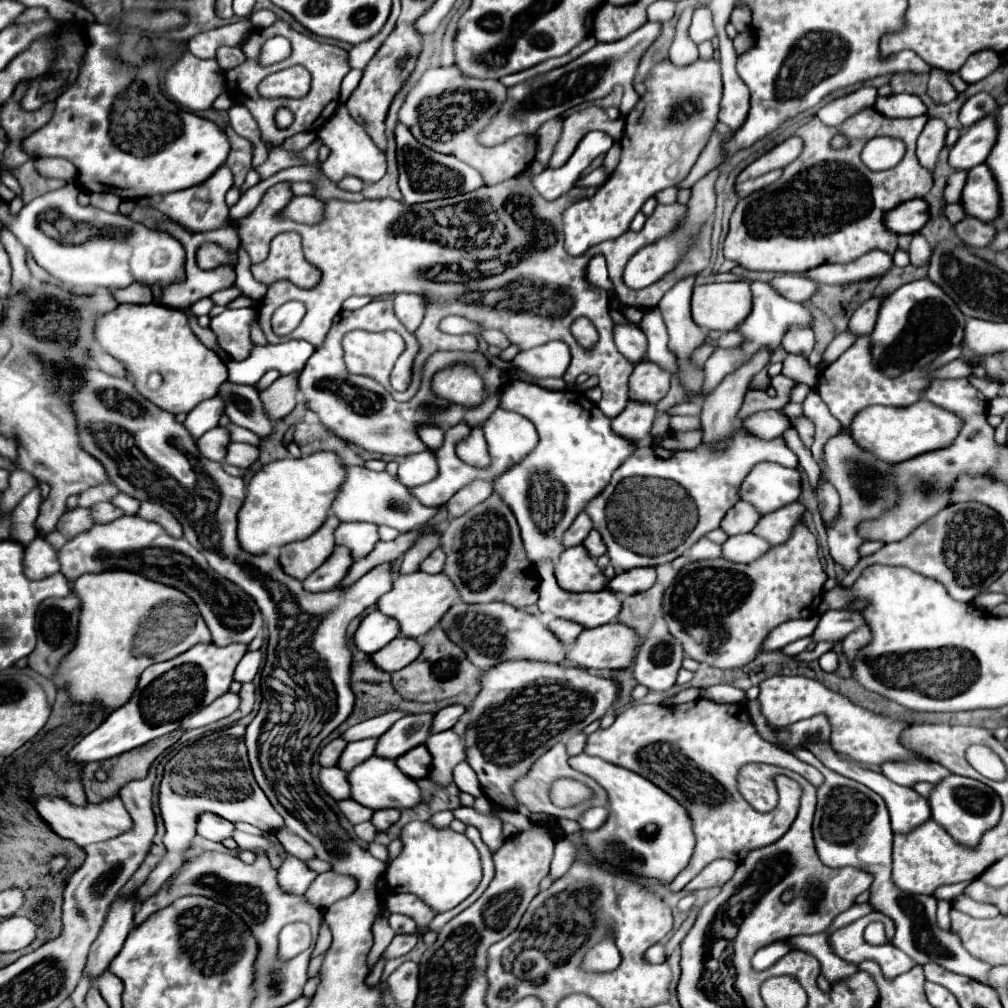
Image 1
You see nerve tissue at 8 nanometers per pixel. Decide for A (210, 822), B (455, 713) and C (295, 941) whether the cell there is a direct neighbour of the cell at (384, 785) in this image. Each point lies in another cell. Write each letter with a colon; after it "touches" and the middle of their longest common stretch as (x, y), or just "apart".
A: apart
B: apart
C: apart

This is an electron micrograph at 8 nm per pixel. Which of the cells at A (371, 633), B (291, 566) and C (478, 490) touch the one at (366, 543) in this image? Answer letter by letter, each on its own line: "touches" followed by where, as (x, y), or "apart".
A: apart
B: touches (334, 534)
C: apart

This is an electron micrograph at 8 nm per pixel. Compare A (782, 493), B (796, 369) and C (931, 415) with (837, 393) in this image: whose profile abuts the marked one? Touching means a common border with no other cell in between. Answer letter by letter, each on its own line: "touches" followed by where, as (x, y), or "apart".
A: apart
B: touches (817, 380)
C: touches (883, 405)

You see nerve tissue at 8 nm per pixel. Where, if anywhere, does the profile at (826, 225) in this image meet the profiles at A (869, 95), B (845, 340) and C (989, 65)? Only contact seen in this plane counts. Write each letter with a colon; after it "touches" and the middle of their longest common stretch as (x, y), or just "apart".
A: touches (843, 121)
B: apart
C: apart

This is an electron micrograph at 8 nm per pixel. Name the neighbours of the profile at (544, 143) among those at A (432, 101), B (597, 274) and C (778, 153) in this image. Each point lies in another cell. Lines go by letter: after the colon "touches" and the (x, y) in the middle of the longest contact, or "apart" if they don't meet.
A: touches (536, 145)
B: apart
C: apart

